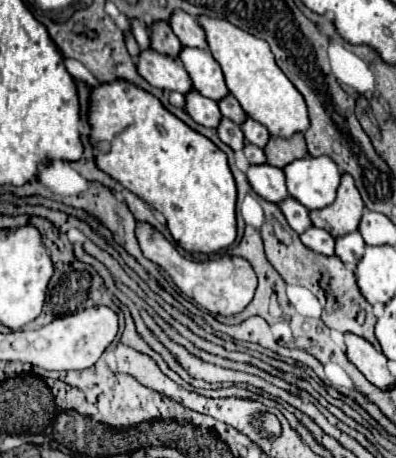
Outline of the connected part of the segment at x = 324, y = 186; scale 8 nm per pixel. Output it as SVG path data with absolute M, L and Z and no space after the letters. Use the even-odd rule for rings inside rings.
M308 156L284 170L290 196L308 210L320 210L336 200L342 170L326 156Z

